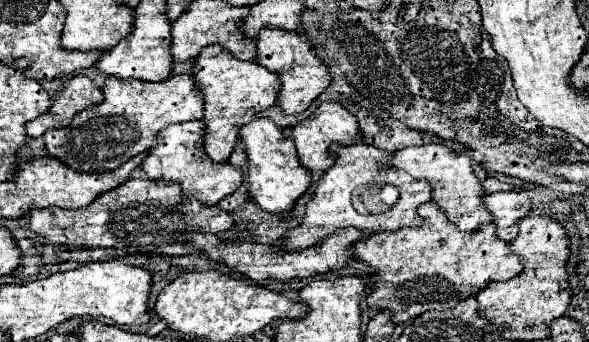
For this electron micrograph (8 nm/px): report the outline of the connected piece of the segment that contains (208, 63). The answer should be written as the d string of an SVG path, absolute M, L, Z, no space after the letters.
M219 44L207 46L193 60L193 82L195 90L203 94L203 118L205 134L203 134L203 154L211 162L225 162L235 148L237 132L243 124L251 122L261 110L275 104L275 94L279 92L279 78L271 74L267 68L257 62L243 62L231 58L227 50Z

